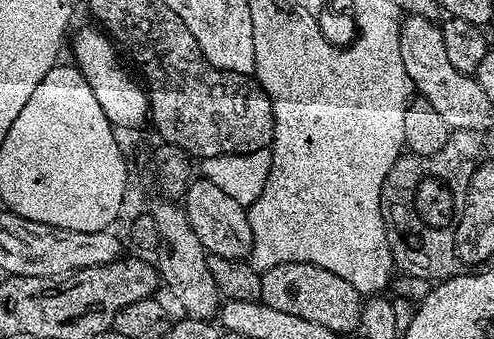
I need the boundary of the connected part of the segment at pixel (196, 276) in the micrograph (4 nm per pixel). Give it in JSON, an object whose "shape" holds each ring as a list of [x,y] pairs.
{"shape":[[[159,199],[149,205],[148,212],[156,220],[159,231],[156,267],[161,283],[178,299],[187,317],[213,321],[220,312],[220,295],[208,268],[207,250],[200,238],[196,238],[196,230],[192,230],[192,222],[188,222],[185,207],[173,199]]]}

